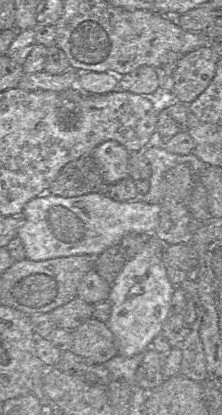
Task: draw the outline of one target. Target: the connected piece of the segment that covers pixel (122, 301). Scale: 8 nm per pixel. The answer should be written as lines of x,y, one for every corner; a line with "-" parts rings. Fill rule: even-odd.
149,236
142,249
127,260
112,283
109,295
111,315
106,325
115,337
118,355
132,357
151,348
155,337
162,334
163,325
171,315
171,301
175,289
163,263
165,245

